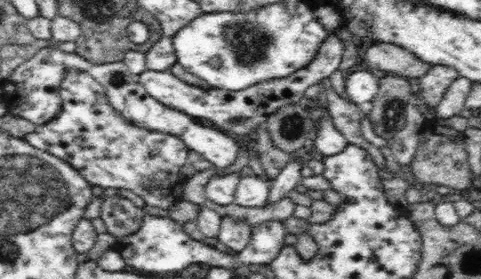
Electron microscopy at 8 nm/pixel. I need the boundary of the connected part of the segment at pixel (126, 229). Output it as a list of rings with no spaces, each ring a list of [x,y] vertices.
[[[120,194],[107,196],[101,206],[101,216],[107,233],[116,238],[134,234],[142,224],[146,212],[136,207],[130,200]]]

